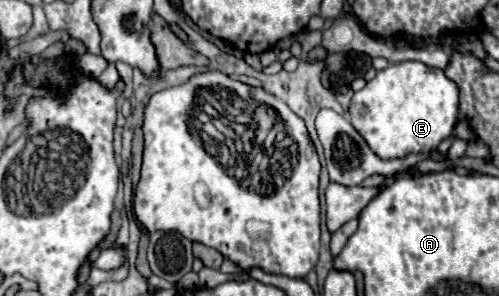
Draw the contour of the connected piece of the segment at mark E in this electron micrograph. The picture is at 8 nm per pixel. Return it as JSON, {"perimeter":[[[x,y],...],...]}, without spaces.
{"perimeter":[[[408,60],[376,72],[376,76],[366,82],[362,90],[354,92],[348,112],[350,124],[382,160],[434,152],[456,126],[458,86],[446,78],[444,70]]]}

